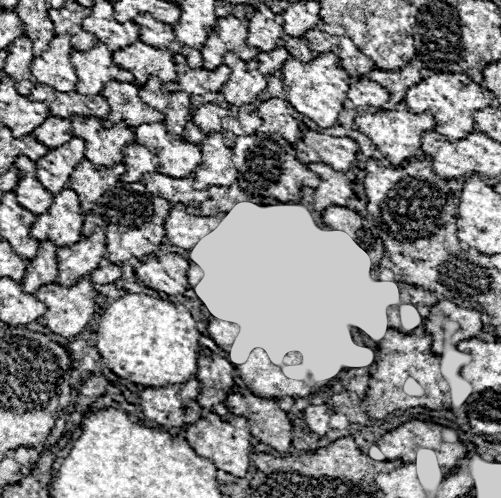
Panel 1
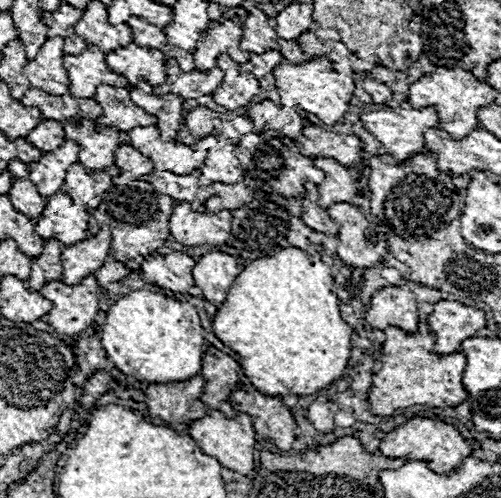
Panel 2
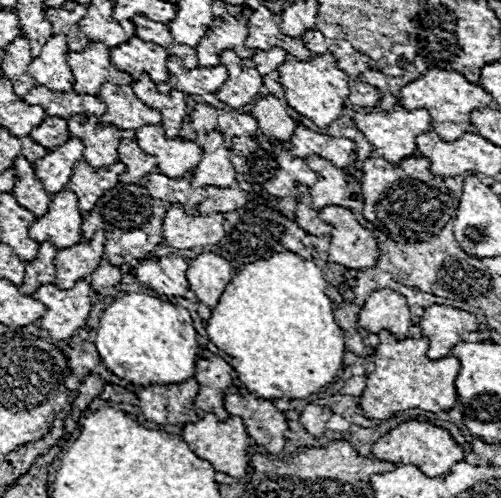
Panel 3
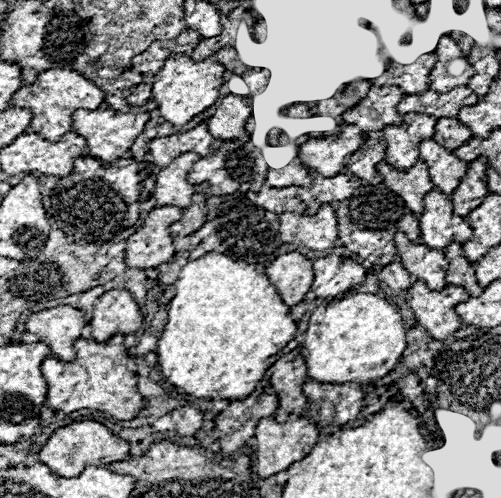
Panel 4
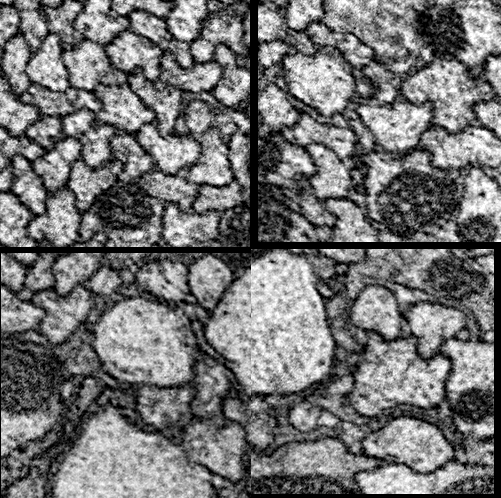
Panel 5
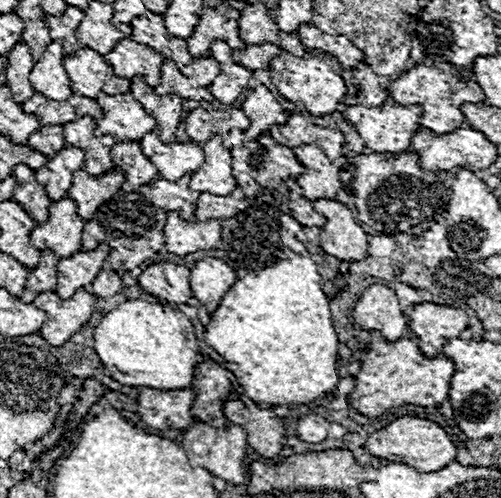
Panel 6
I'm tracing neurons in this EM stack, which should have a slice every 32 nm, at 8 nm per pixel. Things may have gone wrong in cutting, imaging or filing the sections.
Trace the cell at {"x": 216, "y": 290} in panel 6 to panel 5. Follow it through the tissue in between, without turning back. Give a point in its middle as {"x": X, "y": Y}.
{"x": 209, "y": 277}

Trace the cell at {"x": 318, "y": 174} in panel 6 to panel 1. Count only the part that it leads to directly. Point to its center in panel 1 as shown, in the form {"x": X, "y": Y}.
{"x": 336, "y": 190}

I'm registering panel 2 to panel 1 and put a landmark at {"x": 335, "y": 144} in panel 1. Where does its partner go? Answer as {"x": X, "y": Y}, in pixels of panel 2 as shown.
{"x": 341, "y": 141}

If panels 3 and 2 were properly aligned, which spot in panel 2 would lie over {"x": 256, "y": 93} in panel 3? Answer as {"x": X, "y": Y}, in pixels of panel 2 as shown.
{"x": 250, "y": 96}

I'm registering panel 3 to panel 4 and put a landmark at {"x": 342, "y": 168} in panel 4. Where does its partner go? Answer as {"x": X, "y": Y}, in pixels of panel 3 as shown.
{"x": 158, "y": 168}

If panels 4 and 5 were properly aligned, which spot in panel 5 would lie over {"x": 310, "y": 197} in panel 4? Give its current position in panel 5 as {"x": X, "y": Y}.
{"x": 189, "y": 195}

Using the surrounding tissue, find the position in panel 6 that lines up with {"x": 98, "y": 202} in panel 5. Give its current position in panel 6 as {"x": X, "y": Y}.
{"x": 102, "y": 210}

